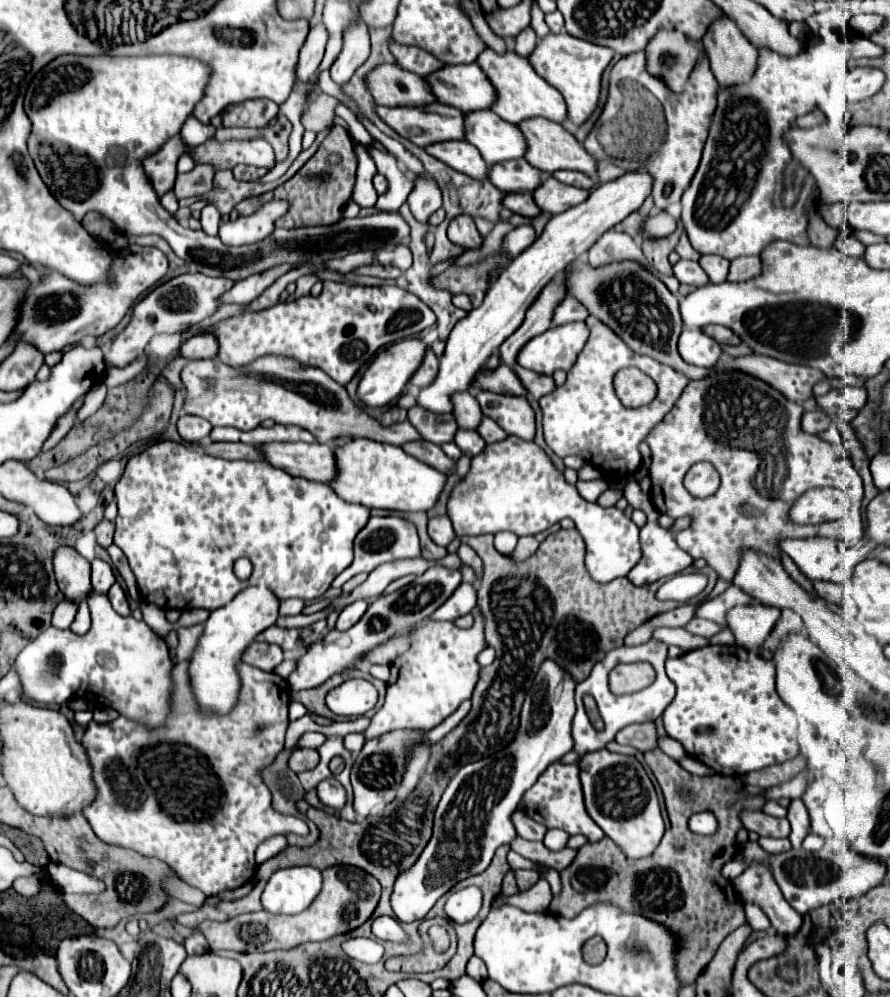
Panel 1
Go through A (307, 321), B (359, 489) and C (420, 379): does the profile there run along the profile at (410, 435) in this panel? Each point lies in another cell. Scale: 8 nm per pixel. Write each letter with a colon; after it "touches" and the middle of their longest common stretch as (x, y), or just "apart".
A: touches (285, 359)
B: touches (377, 440)
C: apart

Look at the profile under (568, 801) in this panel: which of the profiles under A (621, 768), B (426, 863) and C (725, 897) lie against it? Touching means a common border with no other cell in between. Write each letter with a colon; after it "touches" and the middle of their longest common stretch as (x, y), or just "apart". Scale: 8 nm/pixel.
A: touches (584, 803)
B: touches (536, 780)
C: touches (598, 841)

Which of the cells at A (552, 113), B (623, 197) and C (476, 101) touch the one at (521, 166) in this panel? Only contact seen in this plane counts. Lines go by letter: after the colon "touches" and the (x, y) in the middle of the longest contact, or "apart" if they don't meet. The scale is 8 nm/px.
A: apart
B: apart
C: apart

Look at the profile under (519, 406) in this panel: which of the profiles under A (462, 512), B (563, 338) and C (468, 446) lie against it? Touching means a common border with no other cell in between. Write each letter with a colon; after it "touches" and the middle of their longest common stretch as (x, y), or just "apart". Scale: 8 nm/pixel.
A: touches (520, 437)
B: apart
C: apart

